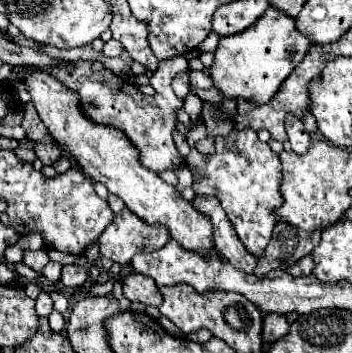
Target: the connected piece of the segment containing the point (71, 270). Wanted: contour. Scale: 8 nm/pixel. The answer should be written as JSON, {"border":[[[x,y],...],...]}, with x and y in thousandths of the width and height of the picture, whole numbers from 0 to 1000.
{"border":[[[205,748],[205,754],[182,754],[182,765],[176,765],[176,805],[182,810],[210,810],[210,816],[233,810],[244,799],[244,788],[250,788],[250,776],[233,754]]]}

